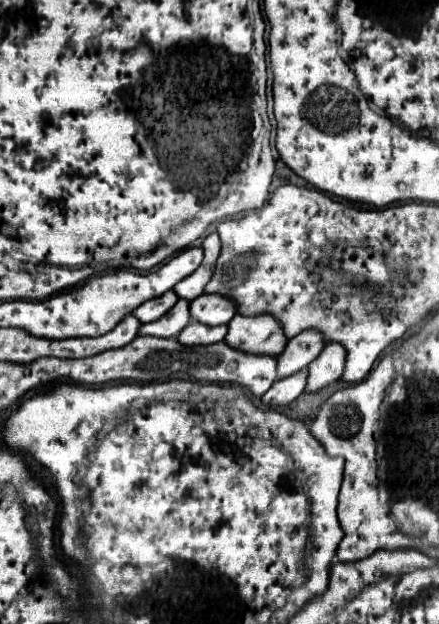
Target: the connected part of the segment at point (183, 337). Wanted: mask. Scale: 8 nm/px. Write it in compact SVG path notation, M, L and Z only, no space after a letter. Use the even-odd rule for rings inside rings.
M192 321L180 335L178 341L184 345L210 345L216 341L222 341L228 333L226 325L198 325L198 321Z

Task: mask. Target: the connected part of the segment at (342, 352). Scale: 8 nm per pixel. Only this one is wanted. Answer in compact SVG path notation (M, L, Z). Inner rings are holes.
M328 343L314 363L308 365L308 385L306 391L318 391L328 383L342 377L346 365L346 349L336 343Z

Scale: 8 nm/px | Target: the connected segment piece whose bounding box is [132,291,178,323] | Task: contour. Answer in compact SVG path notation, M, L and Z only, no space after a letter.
M170 291L158 299L150 299L150 301L142 303L132 315L138 317L138 321L142 321L142 323L150 323L150 321L156 321L162 315L166 315L176 305L176 301L178 301L178 295L174 291Z

